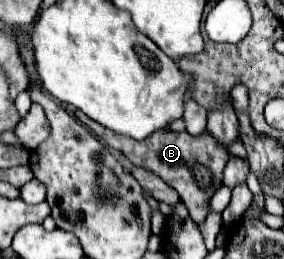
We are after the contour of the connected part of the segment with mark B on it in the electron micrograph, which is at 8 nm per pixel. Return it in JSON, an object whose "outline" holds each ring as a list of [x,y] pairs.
{"outline":[[[75,110],[75,116],[87,126],[91,128],[101,140],[105,140],[111,148],[123,152],[135,166],[147,168],[155,174],[159,174],[163,178],[163,182],[167,182],[171,188],[175,188],[179,192],[181,202],[187,206],[193,222],[203,224],[209,210],[209,202],[211,196],[221,188],[223,184],[223,168],[225,162],[229,160],[229,152],[219,144],[217,138],[213,138],[211,132],[203,132],[199,136],[191,136],[189,132],[173,132],[173,130],[157,130],[153,132],[149,138],[137,142],[133,138],[125,138],[105,126],[101,126],[95,120],[89,120],[87,114],[83,114],[81,110]]]}

